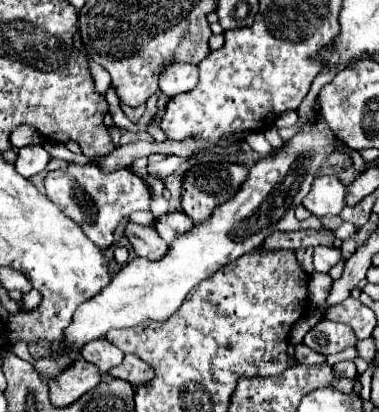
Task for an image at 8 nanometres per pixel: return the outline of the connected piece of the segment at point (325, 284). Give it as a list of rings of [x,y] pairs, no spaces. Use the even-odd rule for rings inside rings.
[[[313,272],[309,280],[309,300],[315,304],[323,304],[333,286],[333,278],[329,274]]]

